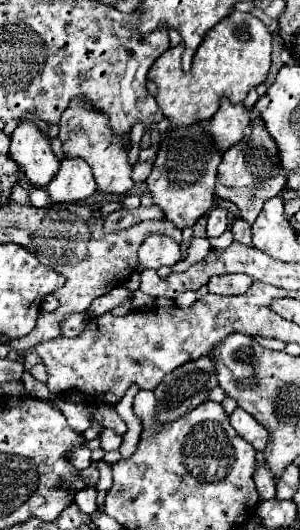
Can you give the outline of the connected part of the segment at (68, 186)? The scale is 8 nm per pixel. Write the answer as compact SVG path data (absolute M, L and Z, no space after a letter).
M64 158L60 172L48 184L48 194L54 204L82 202L96 192L96 182L88 164L80 158Z

